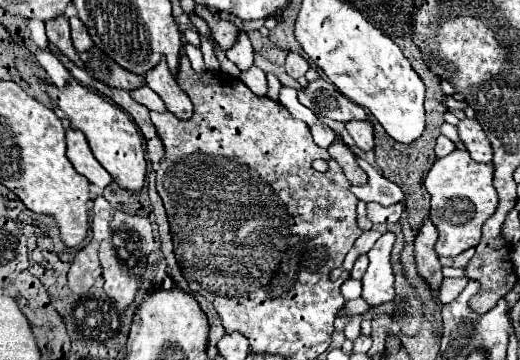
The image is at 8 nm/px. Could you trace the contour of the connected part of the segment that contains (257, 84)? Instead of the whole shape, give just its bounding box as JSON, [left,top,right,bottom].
[240,66,266,96]

